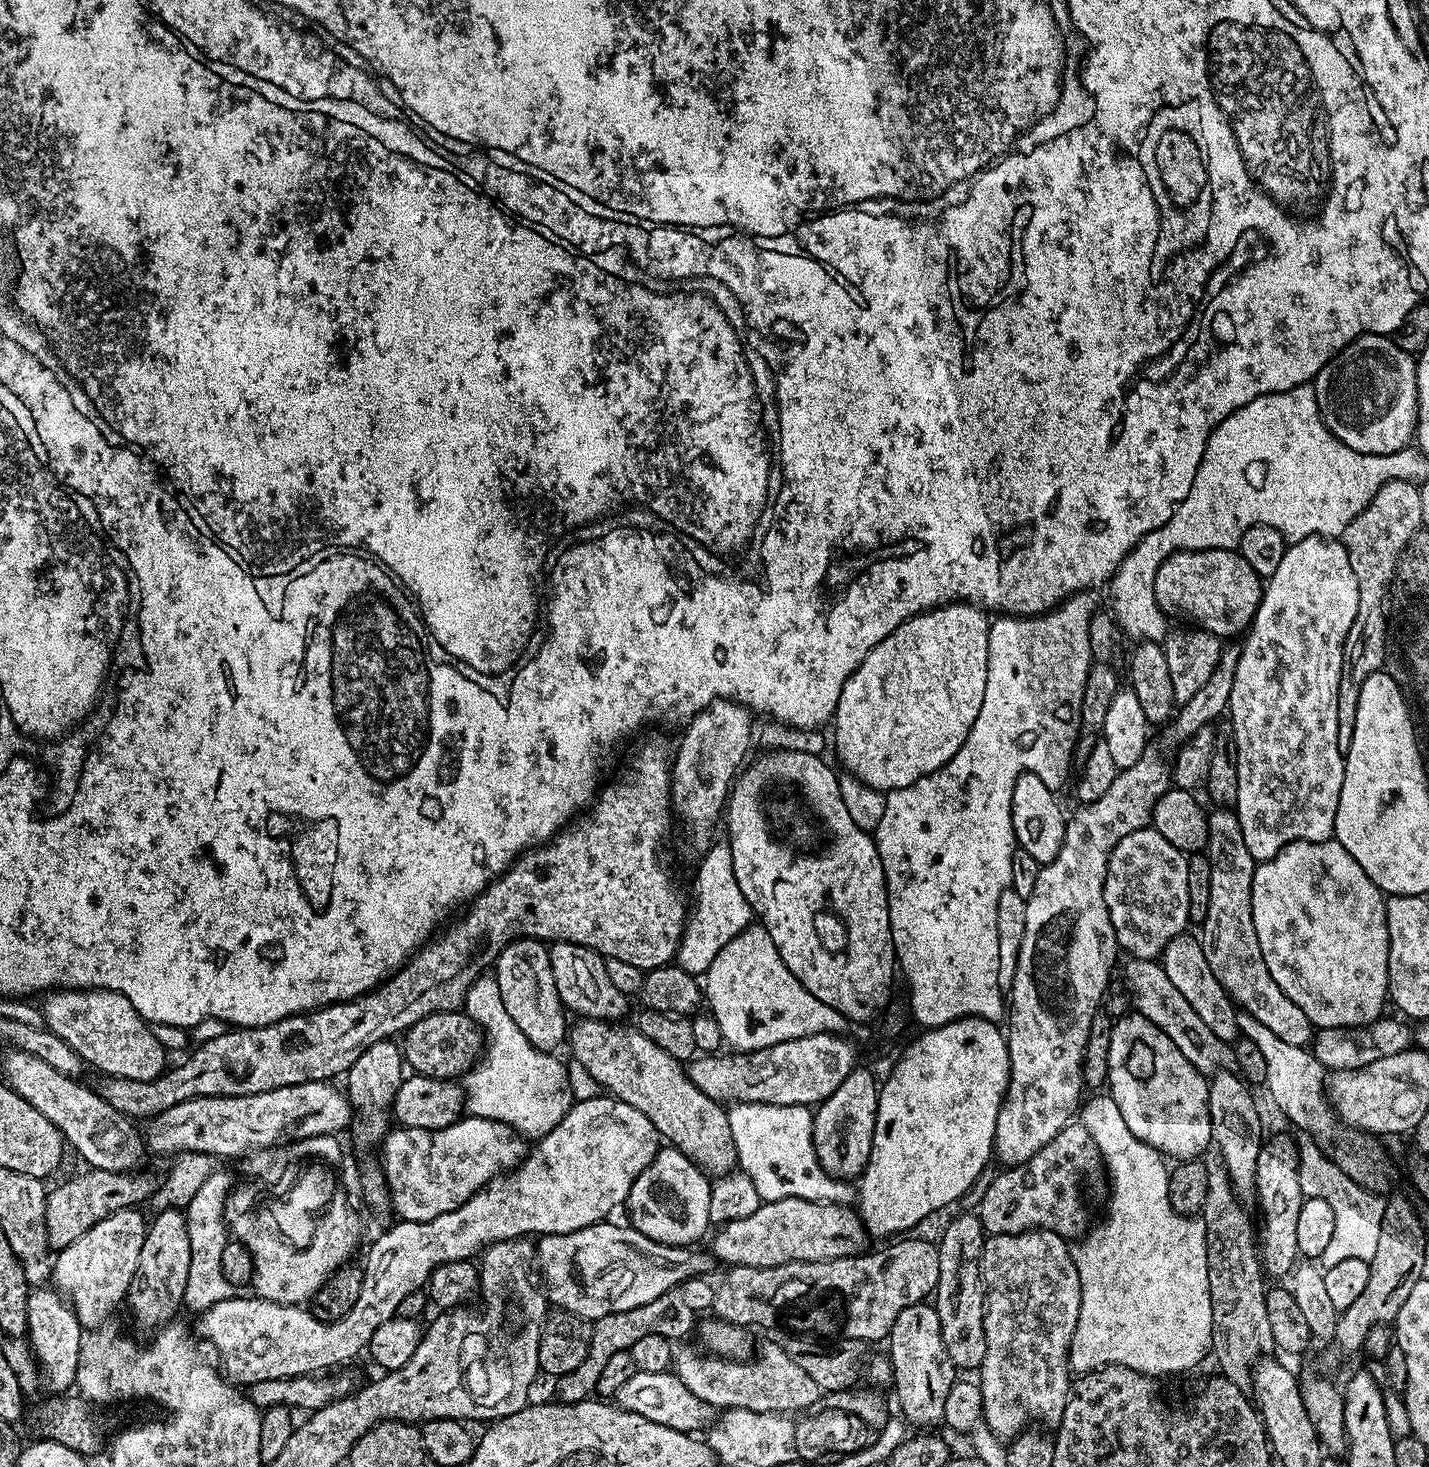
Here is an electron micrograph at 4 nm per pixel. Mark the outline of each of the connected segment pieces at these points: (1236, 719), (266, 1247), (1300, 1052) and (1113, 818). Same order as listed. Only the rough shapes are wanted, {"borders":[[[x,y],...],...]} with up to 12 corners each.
{"borders":[[[1339,539],[1285,547],[1227,707],[1258,862],[1333,839],[1345,753],[1314,736],[1358,578]],[[342,1194],[293,1251],[266,1220],[236,1220],[255,1295],[307,1305],[355,1257],[360,1216]],[[1237,1011],[1239,1035],[1266,1058],[1277,1110],[1321,1141],[1342,1124],[1326,1069],[1308,1048]],[[1155,746],[1067,817],[1026,904],[1002,1128],[1073,1123],[1118,945],[1114,846],[1172,774]]]}

